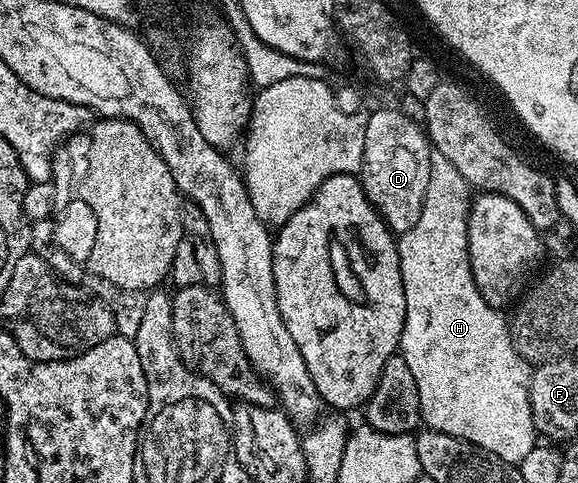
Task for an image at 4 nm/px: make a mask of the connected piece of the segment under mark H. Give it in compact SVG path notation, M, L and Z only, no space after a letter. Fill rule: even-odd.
M433 152L430 159L430 183L426 187L426 199L422 199L422 211L418 215L418 223L414 223L414 227L410 227L410 231L401 234L396 243L400 270L402 271L402 287L406 295L406 319L404 320L404 330L400 336L399 352L406 359L407 365L410 366L410 372L414 374L414 383L418 383L420 419L427 428L442 431L446 435L454 435L458 439L466 439L470 443L482 447L482 451L490 451L494 455L498 455L498 459L519 466L520 461L526 459L526 455L530 455L530 451L538 444L534 415L530 411L530 391L528 390L532 382L533 366L529 365L526 359L522 359L522 355L518 355L512 337L508 334L509 318L503 317L505 314L501 310L486 303L486 299L482 299L482 295L474 283L470 255L468 254L468 210L470 208L468 193L470 194L470 187L466 183L466 179L462 179L462 175L458 175L458 167L454 167L454 163L450 163L450 159L446 159L446 155Z

